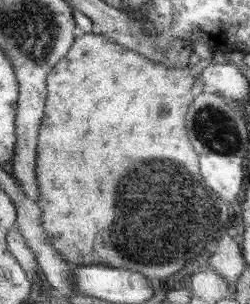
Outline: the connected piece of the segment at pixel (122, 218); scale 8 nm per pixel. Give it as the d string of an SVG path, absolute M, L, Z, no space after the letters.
M85 32L77 35L70 52L52 69L47 77L48 114L44 114L44 130L40 130L40 158L36 158L36 174L40 174L40 198L36 200L36 204L40 208L41 228L48 236L48 244L60 252L60 256L66 262L72 262L76 266L100 264L139 271L152 280L152 286L158 287L168 276L178 272L186 264L186 260L194 258L200 250L204 250L206 244L212 242L218 236L218 232L226 226L228 208L212 190L206 190L206 182L200 176L198 154L190 146L186 132L186 116L190 104L195 101L192 88L197 75L198 72L190 65L179 69L167 67L152 59L144 58L144 55L136 54L127 47L120 46L107 35Z

